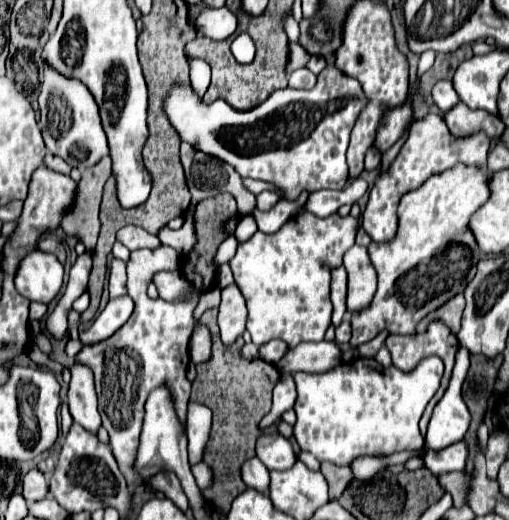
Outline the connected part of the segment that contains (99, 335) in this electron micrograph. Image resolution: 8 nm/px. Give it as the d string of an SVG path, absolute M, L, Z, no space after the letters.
M131 297L111 299L107 307L101 311L101 315L93 321L93 325L80 333L80 340L83 341L83 345L89 345L109 339L111 335L115 335L115 331L119 331L119 327L123 327L123 323L127 323L131 313L133 313Z

